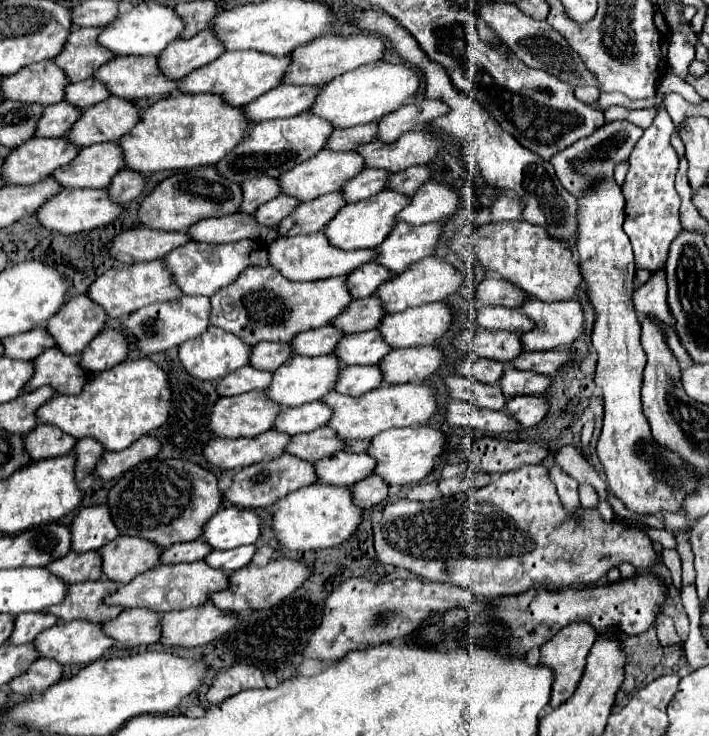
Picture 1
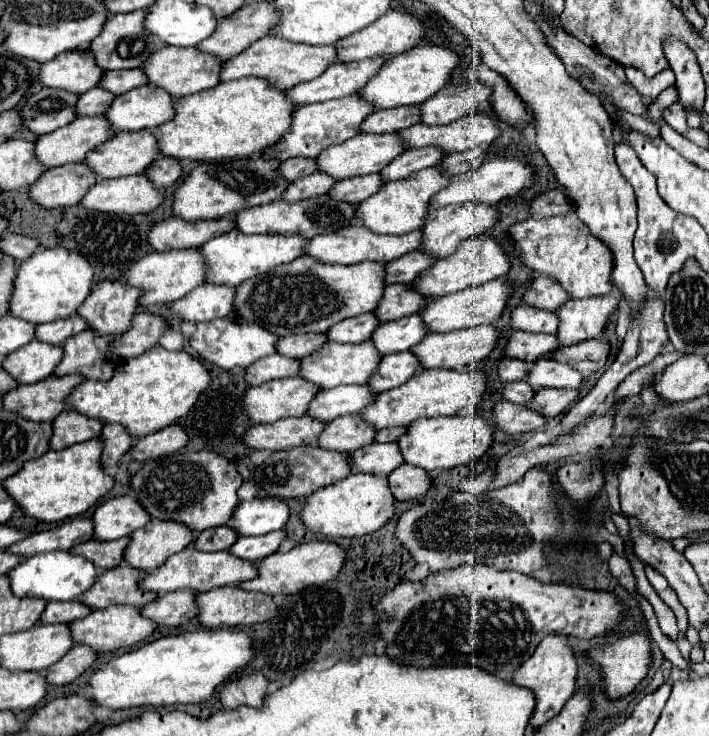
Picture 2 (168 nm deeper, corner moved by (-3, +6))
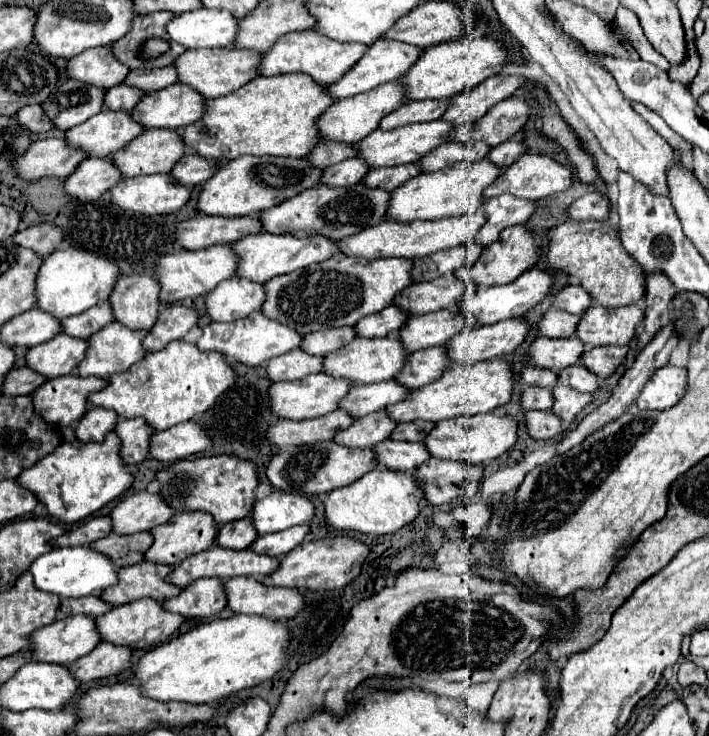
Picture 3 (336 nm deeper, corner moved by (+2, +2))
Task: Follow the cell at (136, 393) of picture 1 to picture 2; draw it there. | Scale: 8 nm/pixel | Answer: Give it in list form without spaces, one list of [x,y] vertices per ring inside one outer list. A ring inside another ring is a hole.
[[[155,345],[141,357],[127,359],[123,365],[119,365],[111,381],[83,381],[67,397],[67,407],[105,423],[127,425],[131,435],[145,437],[187,415],[209,385],[209,369],[199,359],[187,351],[167,351]]]

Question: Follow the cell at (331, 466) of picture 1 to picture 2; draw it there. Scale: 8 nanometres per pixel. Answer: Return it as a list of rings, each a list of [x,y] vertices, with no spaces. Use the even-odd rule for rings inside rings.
[[[371,443],[351,453],[351,467],[361,473],[387,475],[403,463],[405,461],[397,443]]]

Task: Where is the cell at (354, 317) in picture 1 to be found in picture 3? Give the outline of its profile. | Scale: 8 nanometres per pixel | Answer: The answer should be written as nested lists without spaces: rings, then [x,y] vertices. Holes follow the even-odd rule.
[[[442,275],[434,281],[412,283],[394,299],[394,305],[398,305],[398,309],[410,309],[414,315],[422,315],[440,309],[454,309],[464,295],[466,285],[462,281]]]

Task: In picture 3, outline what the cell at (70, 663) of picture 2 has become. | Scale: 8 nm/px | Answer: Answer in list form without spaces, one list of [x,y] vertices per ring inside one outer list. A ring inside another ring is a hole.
[[[100,643],[86,657],[80,657],[78,661],[70,663],[68,669],[74,679],[78,679],[80,683],[86,683],[86,681],[116,675],[128,669],[130,657],[132,657],[132,649],[128,647]]]

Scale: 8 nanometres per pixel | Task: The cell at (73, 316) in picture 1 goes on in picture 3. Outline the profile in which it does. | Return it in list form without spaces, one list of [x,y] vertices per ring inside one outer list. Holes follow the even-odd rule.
[[[148,275],[120,277],[118,285],[114,285],[114,293],[110,293],[108,299],[114,319],[128,329],[150,329],[160,311],[158,291],[158,281]]]

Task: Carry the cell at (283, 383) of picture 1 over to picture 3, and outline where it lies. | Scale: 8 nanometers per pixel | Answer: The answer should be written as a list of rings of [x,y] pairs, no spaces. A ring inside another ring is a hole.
[[[356,337],[354,341],[350,341],[350,345],[344,345],[342,349],[336,349],[334,353],[328,353],[324,357],[324,373],[330,377],[346,379],[352,385],[388,381],[402,369],[406,355],[408,353],[402,349],[402,345],[396,337],[382,337],[382,339]]]

